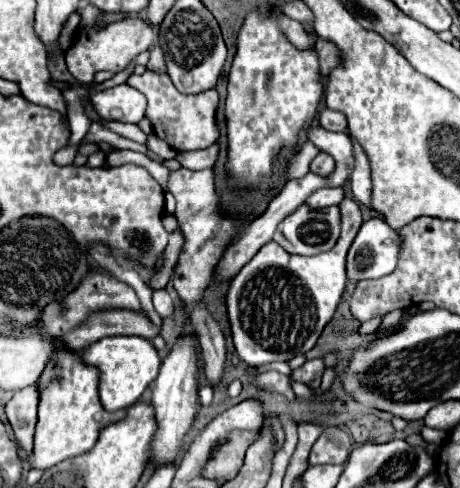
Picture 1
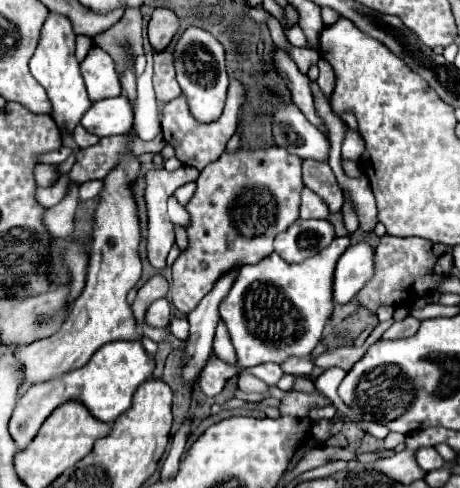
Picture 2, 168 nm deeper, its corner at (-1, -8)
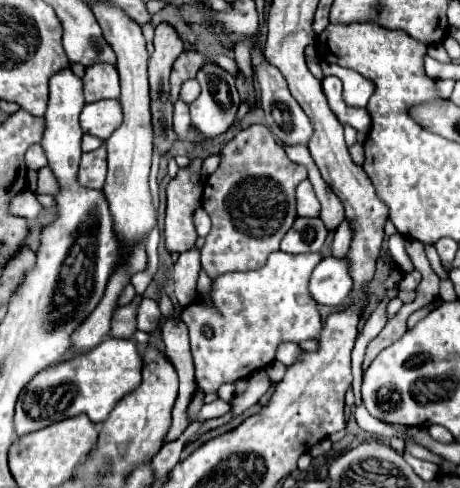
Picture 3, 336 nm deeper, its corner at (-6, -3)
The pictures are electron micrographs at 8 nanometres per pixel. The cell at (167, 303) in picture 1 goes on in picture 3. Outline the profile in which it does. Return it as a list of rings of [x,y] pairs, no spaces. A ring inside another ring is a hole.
[[[142,299],[138,307],[138,329],[142,331],[154,331],[160,327],[162,313],[154,299]]]

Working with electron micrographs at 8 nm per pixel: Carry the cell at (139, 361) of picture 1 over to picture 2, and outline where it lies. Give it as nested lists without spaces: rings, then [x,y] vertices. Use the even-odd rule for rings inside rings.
[[[139,340],[109,342],[101,346],[83,368],[71,370],[61,378],[57,376],[53,380],[29,386],[27,394],[23,394],[17,400],[13,416],[9,420],[11,438],[15,440],[19,450],[23,450],[35,438],[37,430],[51,416],[51,412],[69,400],[83,404],[97,420],[113,422],[119,414],[123,414],[131,406],[131,398],[137,386],[143,384],[153,374],[153,370],[155,370],[155,362],[143,350]]]

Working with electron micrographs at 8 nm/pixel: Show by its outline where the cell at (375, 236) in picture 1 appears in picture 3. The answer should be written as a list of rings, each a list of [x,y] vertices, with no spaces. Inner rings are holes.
[[[326,257],[314,269],[310,279],[310,293],[320,305],[344,305],[350,299],[354,279],[350,275],[350,261],[346,257]]]

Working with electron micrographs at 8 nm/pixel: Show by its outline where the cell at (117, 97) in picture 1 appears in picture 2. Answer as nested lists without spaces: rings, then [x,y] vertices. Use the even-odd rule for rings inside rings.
[[[125,96],[99,100],[91,104],[79,124],[99,138],[125,134],[133,126],[133,108]]]

